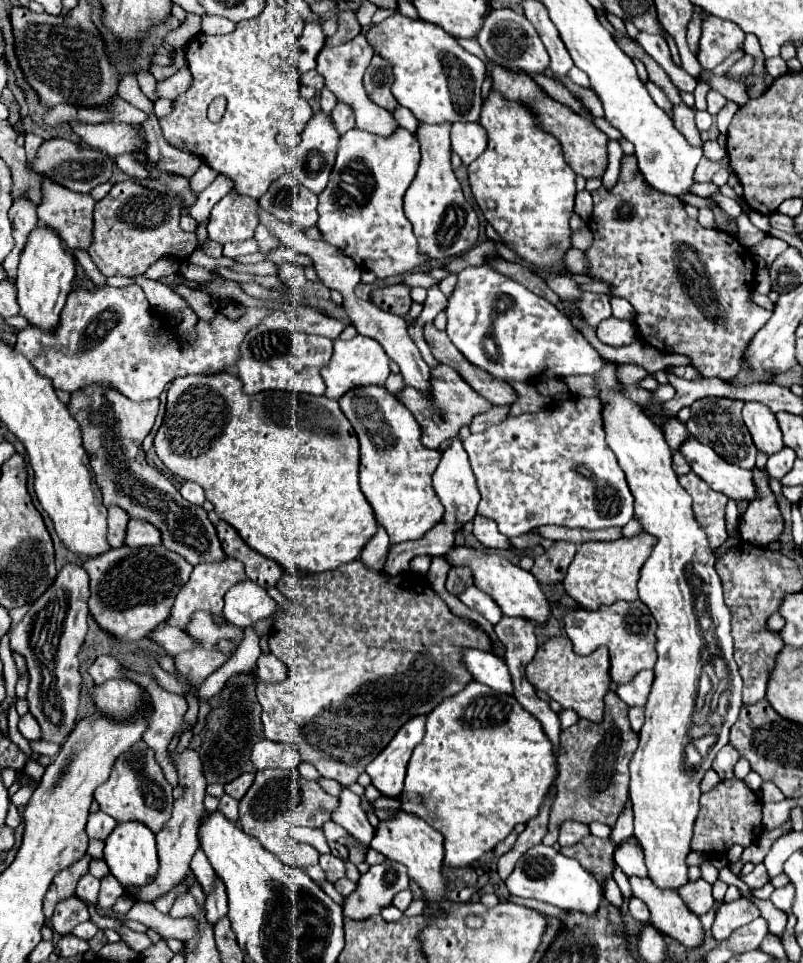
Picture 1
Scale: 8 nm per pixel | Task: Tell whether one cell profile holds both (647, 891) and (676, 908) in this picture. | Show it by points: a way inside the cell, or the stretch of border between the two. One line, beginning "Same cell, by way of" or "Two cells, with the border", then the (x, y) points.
Same cell, by way of (662, 901)

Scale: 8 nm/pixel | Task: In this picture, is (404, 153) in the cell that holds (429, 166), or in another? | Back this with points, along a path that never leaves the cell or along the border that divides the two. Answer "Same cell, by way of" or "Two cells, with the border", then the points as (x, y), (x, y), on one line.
Two cells, with the border (417, 136), (418, 143), (420, 144), (421, 161), (416, 178), (412, 181), (411, 187), (404, 195), (403, 206), (406, 217), (412, 224), (418, 245)

